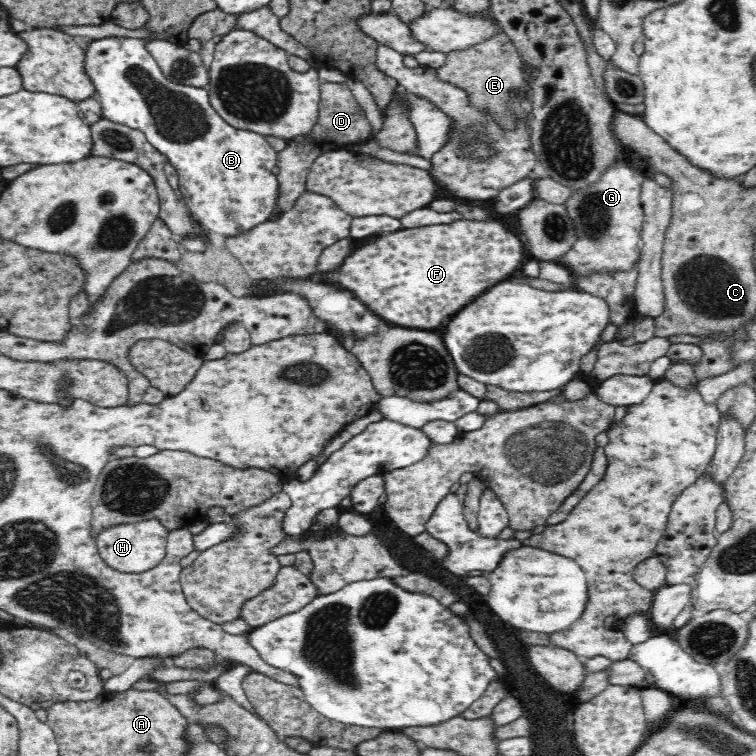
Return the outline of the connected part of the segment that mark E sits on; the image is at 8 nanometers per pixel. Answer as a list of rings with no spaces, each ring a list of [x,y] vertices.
[[[497,24],[497,34],[492,39],[478,42],[466,50],[446,53],[446,64],[436,69],[436,74],[442,81],[464,89],[470,103],[478,109],[486,109],[502,129],[513,129],[515,120],[520,117],[526,119],[528,126],[532,120],[530,99],[521,90],[525,83],[522,64],[517,48]]]

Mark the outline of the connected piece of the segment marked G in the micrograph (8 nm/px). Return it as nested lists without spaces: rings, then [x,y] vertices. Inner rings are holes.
[[[624,158],[610,166],[596,182],[573,190],[565,207],[577,236],[570,250],[561,256],[573,272],[588,276],[592,272],[628,272],[641,257],[641,230],[645,219],[641,207],[641,186],[645,174]]]

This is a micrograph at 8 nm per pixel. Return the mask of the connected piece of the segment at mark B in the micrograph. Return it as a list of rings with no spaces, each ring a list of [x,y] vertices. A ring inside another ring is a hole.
[[[136,38],[87,41],[85,71],[95,88],[93,97],[101,104],[102,118],[141,130],[147,141],[168,158],[178,174],[179,194],[208,232],[231,237],[266,222],[278,202],[278,179],[272,174],[277,166],[277,152],[261,134],[234,128],[226,122],[211,105],[208,90],[170,82],[145,43]]]

